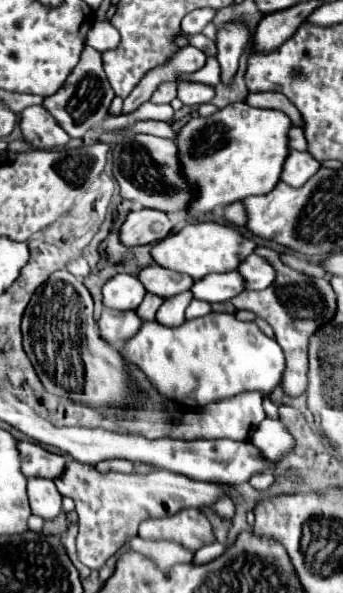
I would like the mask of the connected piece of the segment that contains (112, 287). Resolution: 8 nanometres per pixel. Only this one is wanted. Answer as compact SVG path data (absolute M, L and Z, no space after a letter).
M116 275L102 287L102 303L116 311L134 311L144 299L142 283L132 275Z

